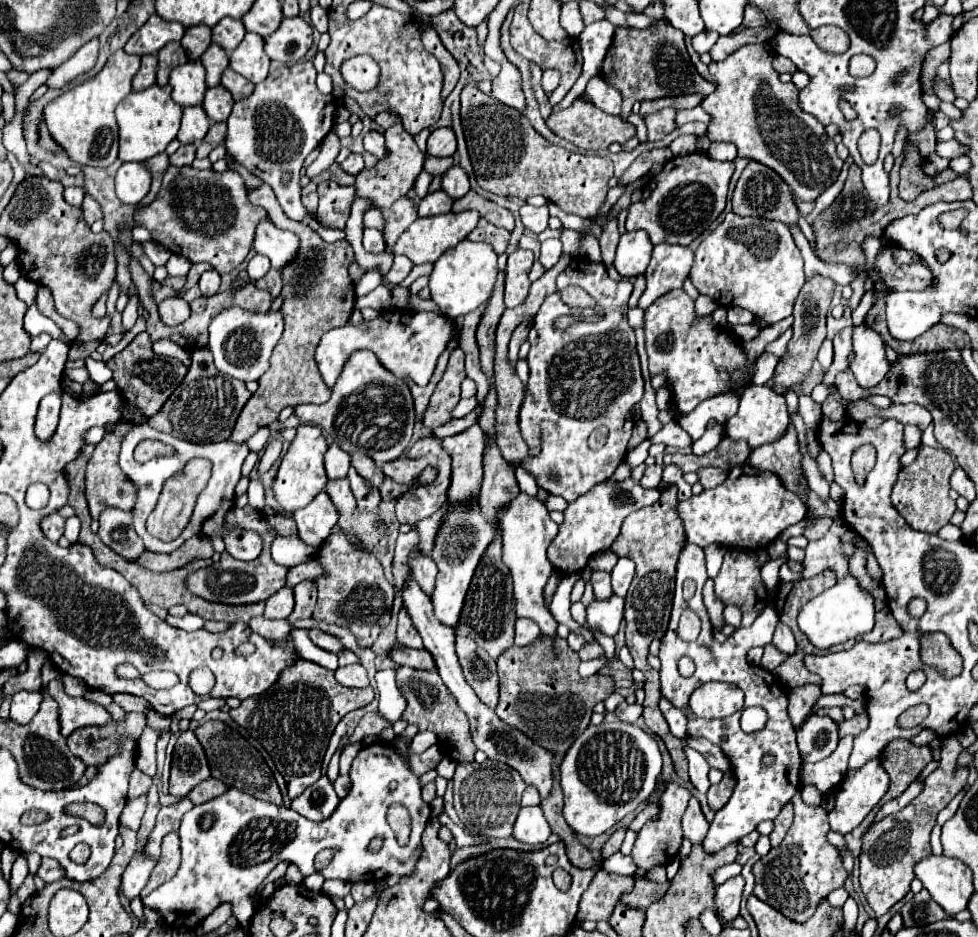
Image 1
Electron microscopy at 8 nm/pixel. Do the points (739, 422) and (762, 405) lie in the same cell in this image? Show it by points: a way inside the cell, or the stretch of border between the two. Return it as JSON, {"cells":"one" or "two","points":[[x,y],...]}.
{"cells":"one","points":[[751,422]]}

